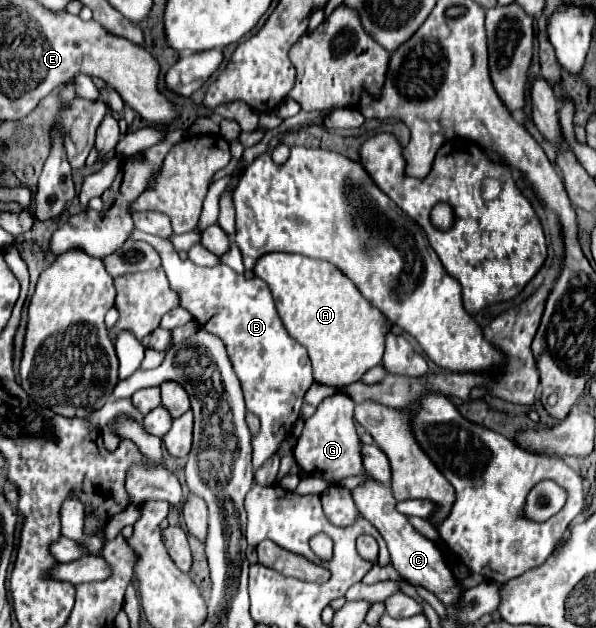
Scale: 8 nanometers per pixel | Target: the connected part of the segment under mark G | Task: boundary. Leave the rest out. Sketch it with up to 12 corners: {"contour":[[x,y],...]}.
{"contour":[[326,398],[296,442],[308,474],[338,484],[364,472],[356,402]]}

